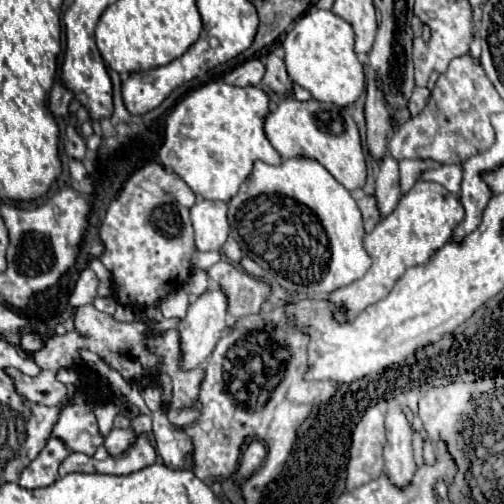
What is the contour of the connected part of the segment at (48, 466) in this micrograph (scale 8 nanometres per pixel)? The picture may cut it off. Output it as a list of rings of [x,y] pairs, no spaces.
[[[51,436],[45,444],[45,448],[39,452],[39,456],[23,470],[19,478],[19,486],[33,490],[49,486],[57,480],[57,468],[59,464],[71,454],[71,450],[65,446],[65,442],[57,436]]]

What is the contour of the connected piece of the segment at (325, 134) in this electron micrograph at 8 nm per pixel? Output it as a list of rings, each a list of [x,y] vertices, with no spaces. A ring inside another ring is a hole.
[[[285,98],[275,110],[267,114],[265,134],[281,158],[313,158],[321,162],[347,190],[359,190],[365,186],[367,164],[361,148],[361,136],[347,108],[321,104],[317,100],[299,102],[295,98]]]

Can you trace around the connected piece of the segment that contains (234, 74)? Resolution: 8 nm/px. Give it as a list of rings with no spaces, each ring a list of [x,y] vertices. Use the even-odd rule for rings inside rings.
[[[251,58],[247,62],[243,62],[241,66],[237,66],[235,70],[231,70],[225,76],[225,82],[233,84],[233,86],[259,86],[261,80],[265,76],[265,64],[259,58]]]

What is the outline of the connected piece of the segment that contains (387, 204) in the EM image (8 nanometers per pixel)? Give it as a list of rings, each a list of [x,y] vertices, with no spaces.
[[[385,154],[379,164],[379,174],[375,182],[375,196],[381,208],[381,216],[387,216],[397,206],[397,200],[401,198],[399,188],[399,160],[395,160],[391,154]]]

